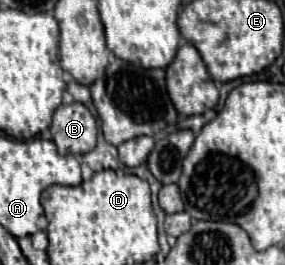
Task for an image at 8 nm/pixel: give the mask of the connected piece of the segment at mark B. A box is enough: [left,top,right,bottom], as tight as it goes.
[50,102,98,156]

